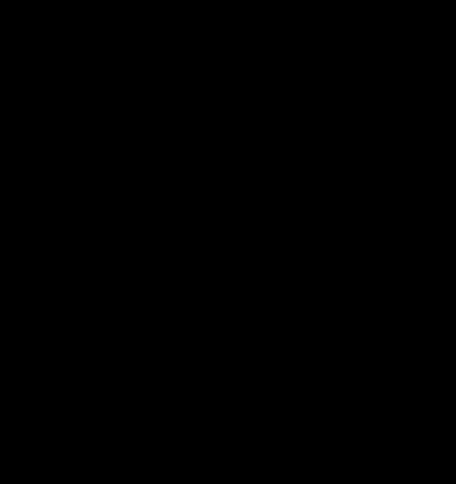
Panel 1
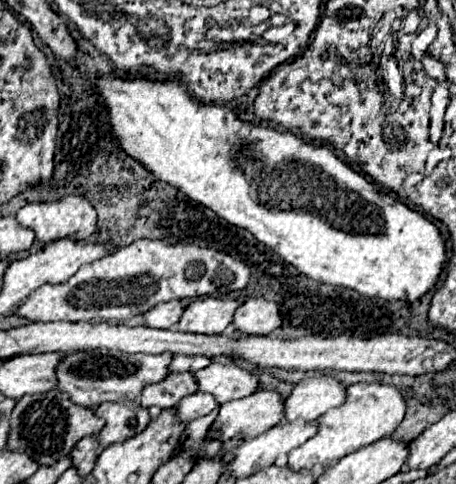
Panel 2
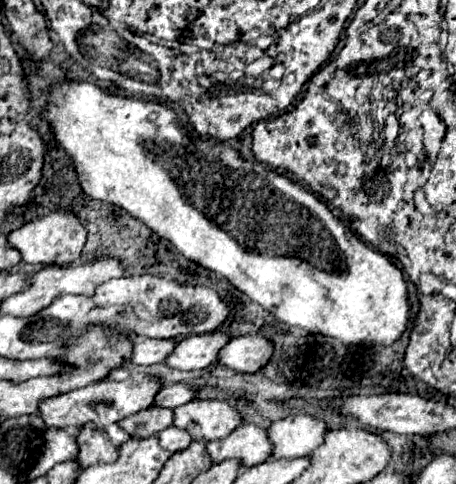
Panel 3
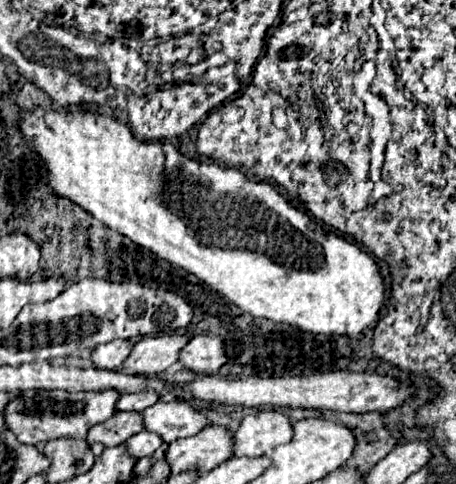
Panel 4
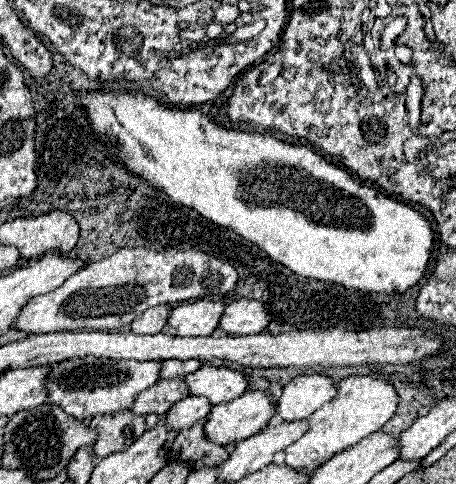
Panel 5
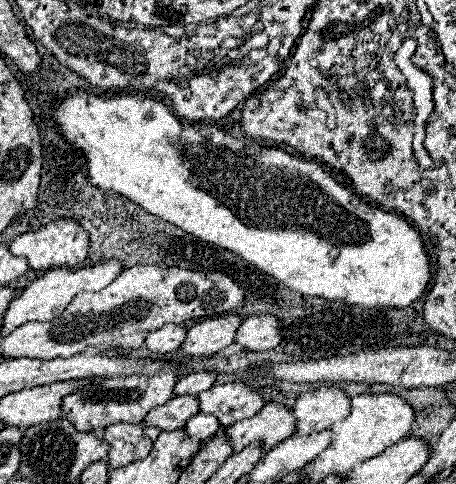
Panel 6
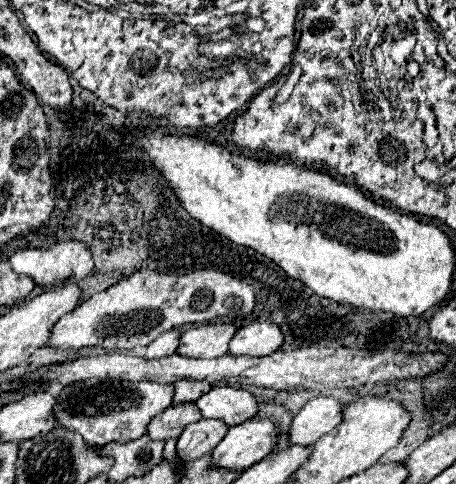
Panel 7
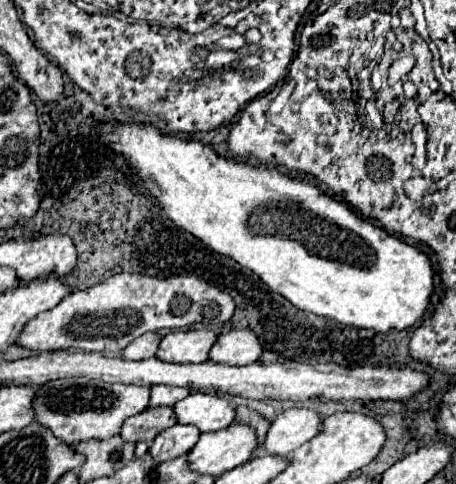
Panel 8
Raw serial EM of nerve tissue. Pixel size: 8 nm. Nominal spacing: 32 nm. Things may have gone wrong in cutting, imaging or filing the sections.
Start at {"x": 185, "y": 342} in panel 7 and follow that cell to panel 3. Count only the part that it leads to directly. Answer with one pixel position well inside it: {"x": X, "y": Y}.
{"x": 198, "y": 352}

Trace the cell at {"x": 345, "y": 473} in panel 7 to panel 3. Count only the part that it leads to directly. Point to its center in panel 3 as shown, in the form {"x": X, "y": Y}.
{"x": 350, "y": 458}

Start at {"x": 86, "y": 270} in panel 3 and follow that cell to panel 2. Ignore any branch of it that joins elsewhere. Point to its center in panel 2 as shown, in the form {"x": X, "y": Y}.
{"x": 55, "y": 266}

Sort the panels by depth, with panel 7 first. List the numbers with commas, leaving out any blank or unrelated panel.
7, 8, 5, 2, 4, 6, 3

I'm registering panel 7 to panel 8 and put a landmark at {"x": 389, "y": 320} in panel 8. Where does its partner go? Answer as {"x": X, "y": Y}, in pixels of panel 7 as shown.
{"x": 409, "y": 301}

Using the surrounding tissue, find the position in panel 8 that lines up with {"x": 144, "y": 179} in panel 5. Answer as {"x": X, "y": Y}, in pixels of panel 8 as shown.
{"x": 145, "y": 204}

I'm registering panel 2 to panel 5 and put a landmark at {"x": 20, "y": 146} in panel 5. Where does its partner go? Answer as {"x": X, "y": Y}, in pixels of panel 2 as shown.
{"x": 43, "y": 133}

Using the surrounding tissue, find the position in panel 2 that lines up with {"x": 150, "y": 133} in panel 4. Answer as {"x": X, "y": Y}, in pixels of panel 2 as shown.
{"x": 209, "y": 94}

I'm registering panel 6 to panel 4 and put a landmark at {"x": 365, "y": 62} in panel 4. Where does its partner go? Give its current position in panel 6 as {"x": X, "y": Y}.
{"x": 405, "y": 37}

